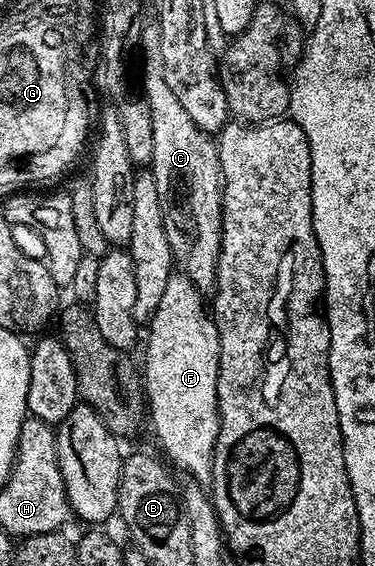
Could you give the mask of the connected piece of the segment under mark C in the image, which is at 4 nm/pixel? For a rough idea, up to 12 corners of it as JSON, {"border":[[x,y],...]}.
{"border":[[159,23],[140,29],[150,171],[175,267],[216,287],[220,149],[166,83]]}

